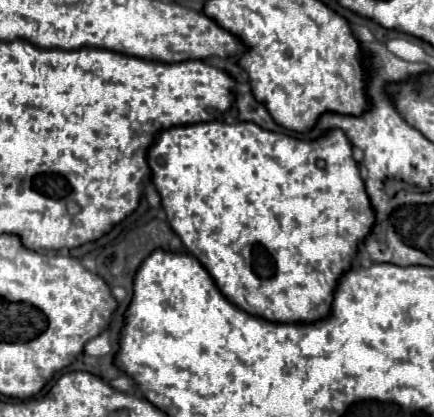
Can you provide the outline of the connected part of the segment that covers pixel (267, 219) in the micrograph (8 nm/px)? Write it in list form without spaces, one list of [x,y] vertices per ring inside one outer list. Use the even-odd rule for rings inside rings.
[[[203,122],[203,124],[191,124],[191,126],[179,126],[169,128],[165,132],[159,132],[155,138],[155,144],[149,148],[149,166],[153,170],[153,184],[157,192],[161,194],[163,210],[173,226],[173,230],[183,240],[189,254],[193,254],[211,274],[219,290],[241,310],[271,320],[271,322],[287,322],[287,324],[313,324],[331,314],[333,294],[335,288],[343,276],[343,272],[353,268],[353,262],[359,254],[359,246],[365,242],[365,238],[371,234],[375,226],[375,210],[369,202],[365,182],[359,172],[359,164],[353,160],[351,142],[343,134],[343,130],[331,130],[325,138],[303,142],[293,136],[277,134],[259,128],[253,122],[239,122],[239,124],[225,124],[225,122]]]

